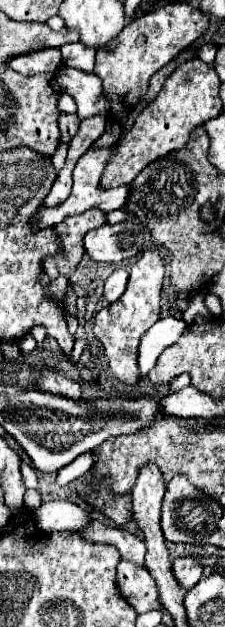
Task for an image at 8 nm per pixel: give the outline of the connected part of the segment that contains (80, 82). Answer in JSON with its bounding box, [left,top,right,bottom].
[55,67,111,119]

